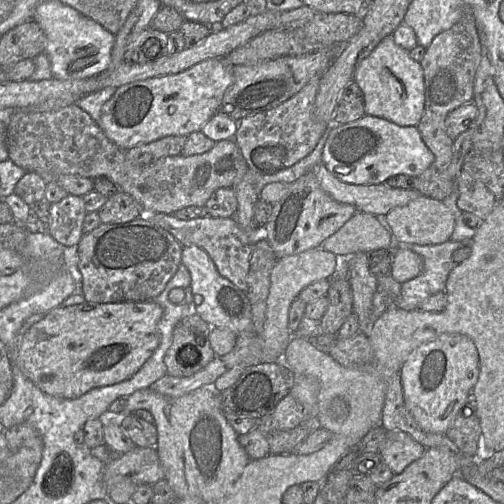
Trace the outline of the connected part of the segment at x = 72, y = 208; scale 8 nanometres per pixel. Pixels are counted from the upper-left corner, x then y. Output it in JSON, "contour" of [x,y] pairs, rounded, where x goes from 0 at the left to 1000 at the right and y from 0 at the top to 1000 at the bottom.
{"contour":[[[135,385],[99,409],[101,444],[95,462],[129,490],[151,490],[167,466],[165,440],[173,419],[163,389]]]}

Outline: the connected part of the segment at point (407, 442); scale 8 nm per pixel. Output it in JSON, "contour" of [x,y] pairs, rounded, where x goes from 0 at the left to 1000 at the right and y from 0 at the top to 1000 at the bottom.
{"contour":[[[778,853],[764,857],[752,903],[782,942],[798,938],[808,925],[839,905],[847,889],[812,861]]]}

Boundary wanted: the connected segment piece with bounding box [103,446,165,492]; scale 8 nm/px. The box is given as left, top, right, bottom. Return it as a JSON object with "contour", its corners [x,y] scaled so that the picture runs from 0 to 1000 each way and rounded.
{"contour":[[[272,885],[264,893],[240,903],[236,909],[208,923],[204,938],[204,954],[212,966],[212,976],[214,976],[214,958],[232,944],[256,946],[270,962],[304,962],[315,952],[323,952],[327,946],[325,933],[317,919],[317,911],[310,889],[272,887]]]}

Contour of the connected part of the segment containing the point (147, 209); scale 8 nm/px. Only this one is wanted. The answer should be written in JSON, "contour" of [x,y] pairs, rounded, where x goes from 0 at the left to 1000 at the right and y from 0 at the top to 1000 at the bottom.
{"contour":[[[153,206],[111,220],[71,222],[56,216],[30,218],[12,246],[12,286],[18,315],[54,341],[77,345],[93,365],[117,347],[153,347],[188,355],[210,351],[234,373],[264,391],[288,425],[343,425],[375,409],[407,409],[419,387],[435,373],[462,373],[492,339],[464,276],[433,280],[415,300],[383,310],[331,310],[286,329],[250,319],[250,298],[218,280],[181,230]]]}

